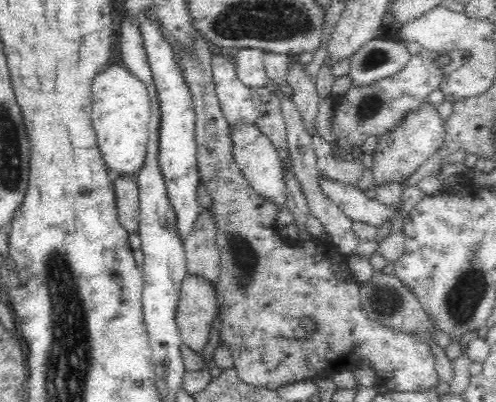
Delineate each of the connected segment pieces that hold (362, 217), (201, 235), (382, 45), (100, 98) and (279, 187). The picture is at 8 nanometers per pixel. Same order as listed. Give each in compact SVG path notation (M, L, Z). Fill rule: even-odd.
M319 174L319 184L325 196L340 207L340 210L353 222L360 221L379 227L386 220L396 218L398 204L388 207L378 200L368 198L364 190L332 180L325 174L324 176Z
M201 209L192 232L183 242L187 274L204 277L213 285L218 280L220 255L216 246L217 226L213 214Z
M372 38L352 56L350 72L352 86L371 84L406 68L412 56L405 42L384 38Z
M118 64L106 66L104 72L94 78L91 86L91 122L110 174L137 175L146 158L152 120L148 88L126 67Z
M240 124L231 128L233 142L233 155L244 179L251 185L253 192L263 200L286 208L286 176L279 154L276 152L271 140L257 128L256 125Z

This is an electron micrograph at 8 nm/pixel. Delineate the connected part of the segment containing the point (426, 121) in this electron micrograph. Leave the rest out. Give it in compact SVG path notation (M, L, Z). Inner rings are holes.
M424 102L420 108L406 113L406 118L394 132L380 135L377 138L377 151L373 154L373 167L371 168L376 187L390 182L402 184L408 174L412 174L425 160L428 160L442 143L443 122L438 115L437 108Z

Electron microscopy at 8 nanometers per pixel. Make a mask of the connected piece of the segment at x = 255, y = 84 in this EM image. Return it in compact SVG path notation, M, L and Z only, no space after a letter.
M240 48L234 54L235 70L238 79L253 90L264 87L267 82L262 50L258 48Z

